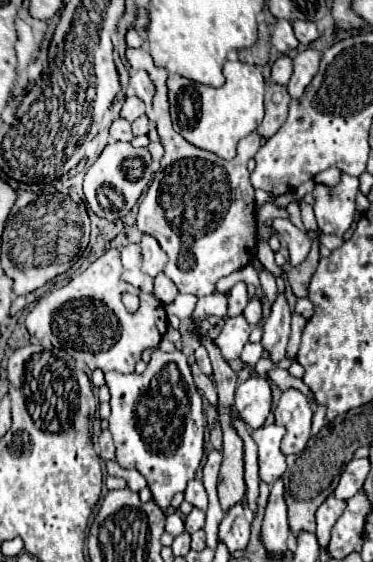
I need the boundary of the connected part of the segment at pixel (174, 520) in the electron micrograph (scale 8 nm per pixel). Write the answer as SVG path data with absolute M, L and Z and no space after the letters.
M179 514L166 516L165 531L174 537L185 531L184 521Z

